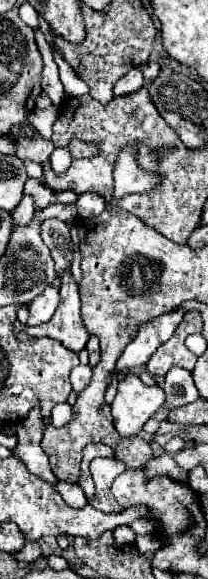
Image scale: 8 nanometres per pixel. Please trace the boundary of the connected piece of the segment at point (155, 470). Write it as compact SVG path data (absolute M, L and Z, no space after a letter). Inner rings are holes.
M162 455L162 457L156 457L154 461L150 461L146 465L146 475L168 475L172 479L180 479L180 481L188 481L188 473L184 473L184 469L180 469L176 465L176 461L170 457L170 455Z

